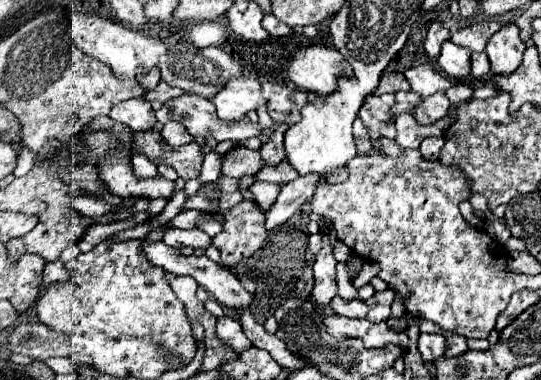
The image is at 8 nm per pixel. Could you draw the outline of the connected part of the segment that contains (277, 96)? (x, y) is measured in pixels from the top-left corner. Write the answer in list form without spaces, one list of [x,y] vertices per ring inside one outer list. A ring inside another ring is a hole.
[[[262,84],[262,95],[267,98],[269,116],[279,124],[295,124],[301,118],[301,110],[309,104],[309,94],[299,88]]]

